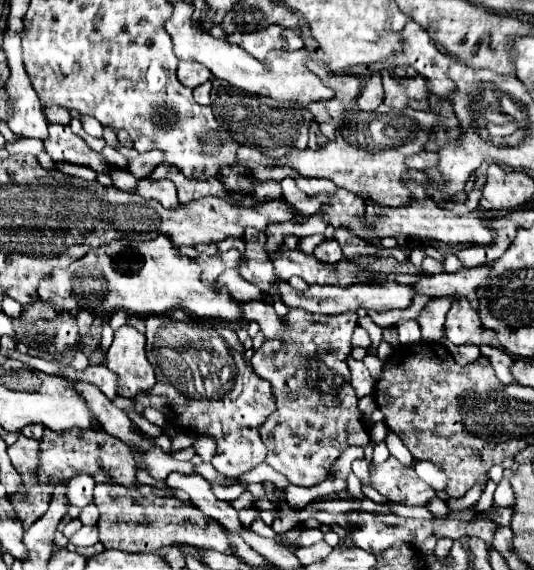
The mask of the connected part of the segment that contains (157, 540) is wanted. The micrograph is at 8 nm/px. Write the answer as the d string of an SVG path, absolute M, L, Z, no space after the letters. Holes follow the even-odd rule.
M96 484L93 492L93 501L99 507L99 539L105 545L105 549L115 551L127 551L127 553L153 553L161 547L167 547L171 543L187 543L187 545L207 545L209 549L217 549L223 553L231 551L231 539L225 537L223 525L217 523L211 517L199 515L199 521L193 523L193 509L185 513L183 503L161 499L161 497L147 497L139 499L137 493L123 491L123 487L104 487L108 484ZM187 515L187 521L185 521ZM105 535L105 537L103 537Z

